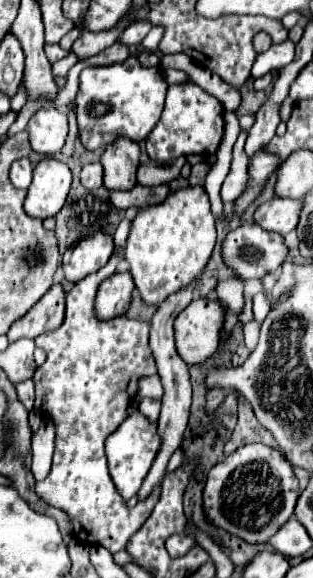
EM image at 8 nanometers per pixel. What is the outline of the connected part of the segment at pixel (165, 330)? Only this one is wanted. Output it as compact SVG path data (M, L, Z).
M193 284L181 292L175 292L173 296L169 296L161 306L159 310L155 312L153 320L151 320L151 350L153 350L153 356L155 356L155 362L157 362L157 370L159 370L159 378L161 378L161 384L163 384L163 398L161 398L161 414L159 414L159 420L157 420L157 434L161 436L161 448L153 460L153 466L149 470L149 474L145 476L143 480L143 486L139 490L139 500L145 500L149 496L149 492L153 492L153 488L157 484L163 482L165 474L167 474L167 462L171 458L171 454L181 446L181 440L183 440L183 432L187 428L187 420L189 420L189 406L191 406L191 392L189 392L189 366L181 360L181 356L177 354L177 348L175 348L175 336L173 336L173 322L177 318L177 314L189 306L189 302L193 300Z

